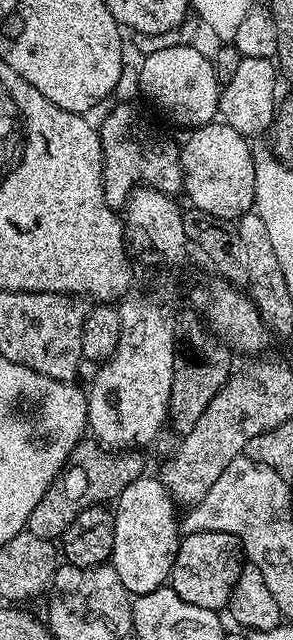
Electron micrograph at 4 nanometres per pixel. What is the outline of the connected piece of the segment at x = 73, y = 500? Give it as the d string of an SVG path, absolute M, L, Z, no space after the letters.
M94 441L80 442L68 457L67 466L49 485L45 497L41 497L41 501L37 501L36 507L33 508L33 513L29 513L25 530L42 539L58 540L65 533L65 529L73 525L73 517L77 517L77 513L118 500L125 485L144 474L143 459L139 455L142 454L123 453L116 457L110 450L100 447Z

